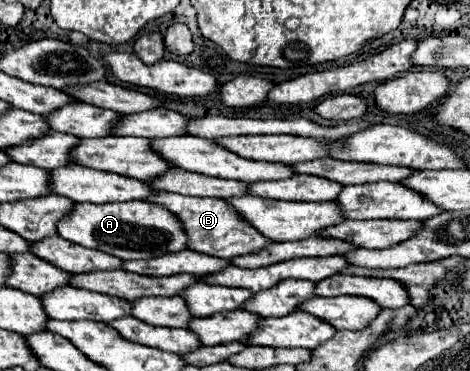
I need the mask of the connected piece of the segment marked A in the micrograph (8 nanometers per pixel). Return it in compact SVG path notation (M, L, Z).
M142 200L74 204L74 208L56 224L56 232L64 240L102 250L120 260L150 260L154 256L186 248L186 234L178 226L178 220L174 220L170 212L164 212L164 208L158 208L156 204L146 204Z

